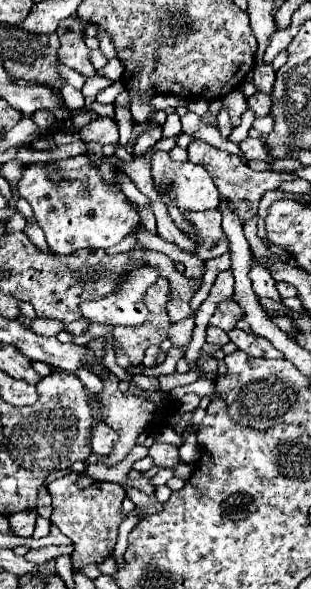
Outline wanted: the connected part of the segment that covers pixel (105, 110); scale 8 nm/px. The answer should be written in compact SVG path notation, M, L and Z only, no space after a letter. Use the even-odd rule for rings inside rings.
M95 101L92 105L86 106L78 109L81 111L94 111L98 117L108 116L114 119L115 108L113 105L102 105L99 102Z

